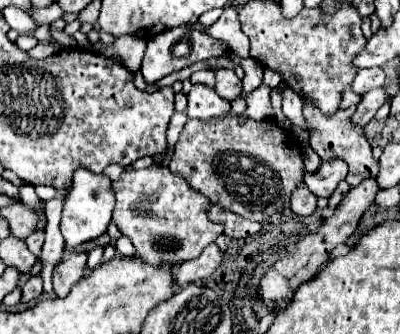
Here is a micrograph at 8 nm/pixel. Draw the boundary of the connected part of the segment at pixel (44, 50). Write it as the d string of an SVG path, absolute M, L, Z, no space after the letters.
M52 39L52 41L47 44L39 42L36 47L32 48L27 53L31 58L44 59L57 53L57 51L61 51L61 46L54 39Z

